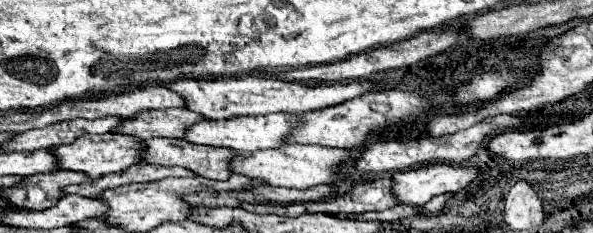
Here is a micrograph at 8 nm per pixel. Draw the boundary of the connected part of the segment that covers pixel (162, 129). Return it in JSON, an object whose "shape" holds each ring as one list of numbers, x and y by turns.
{"shape":[[173,108,173,110,147,110,145,114,137,114,137,118,129,118,123,122,121,130,113,130,119,134,139,136,143,140,155,136,169,136,169,138,183,138,187,130,203,122,205,118,193,110]]}

